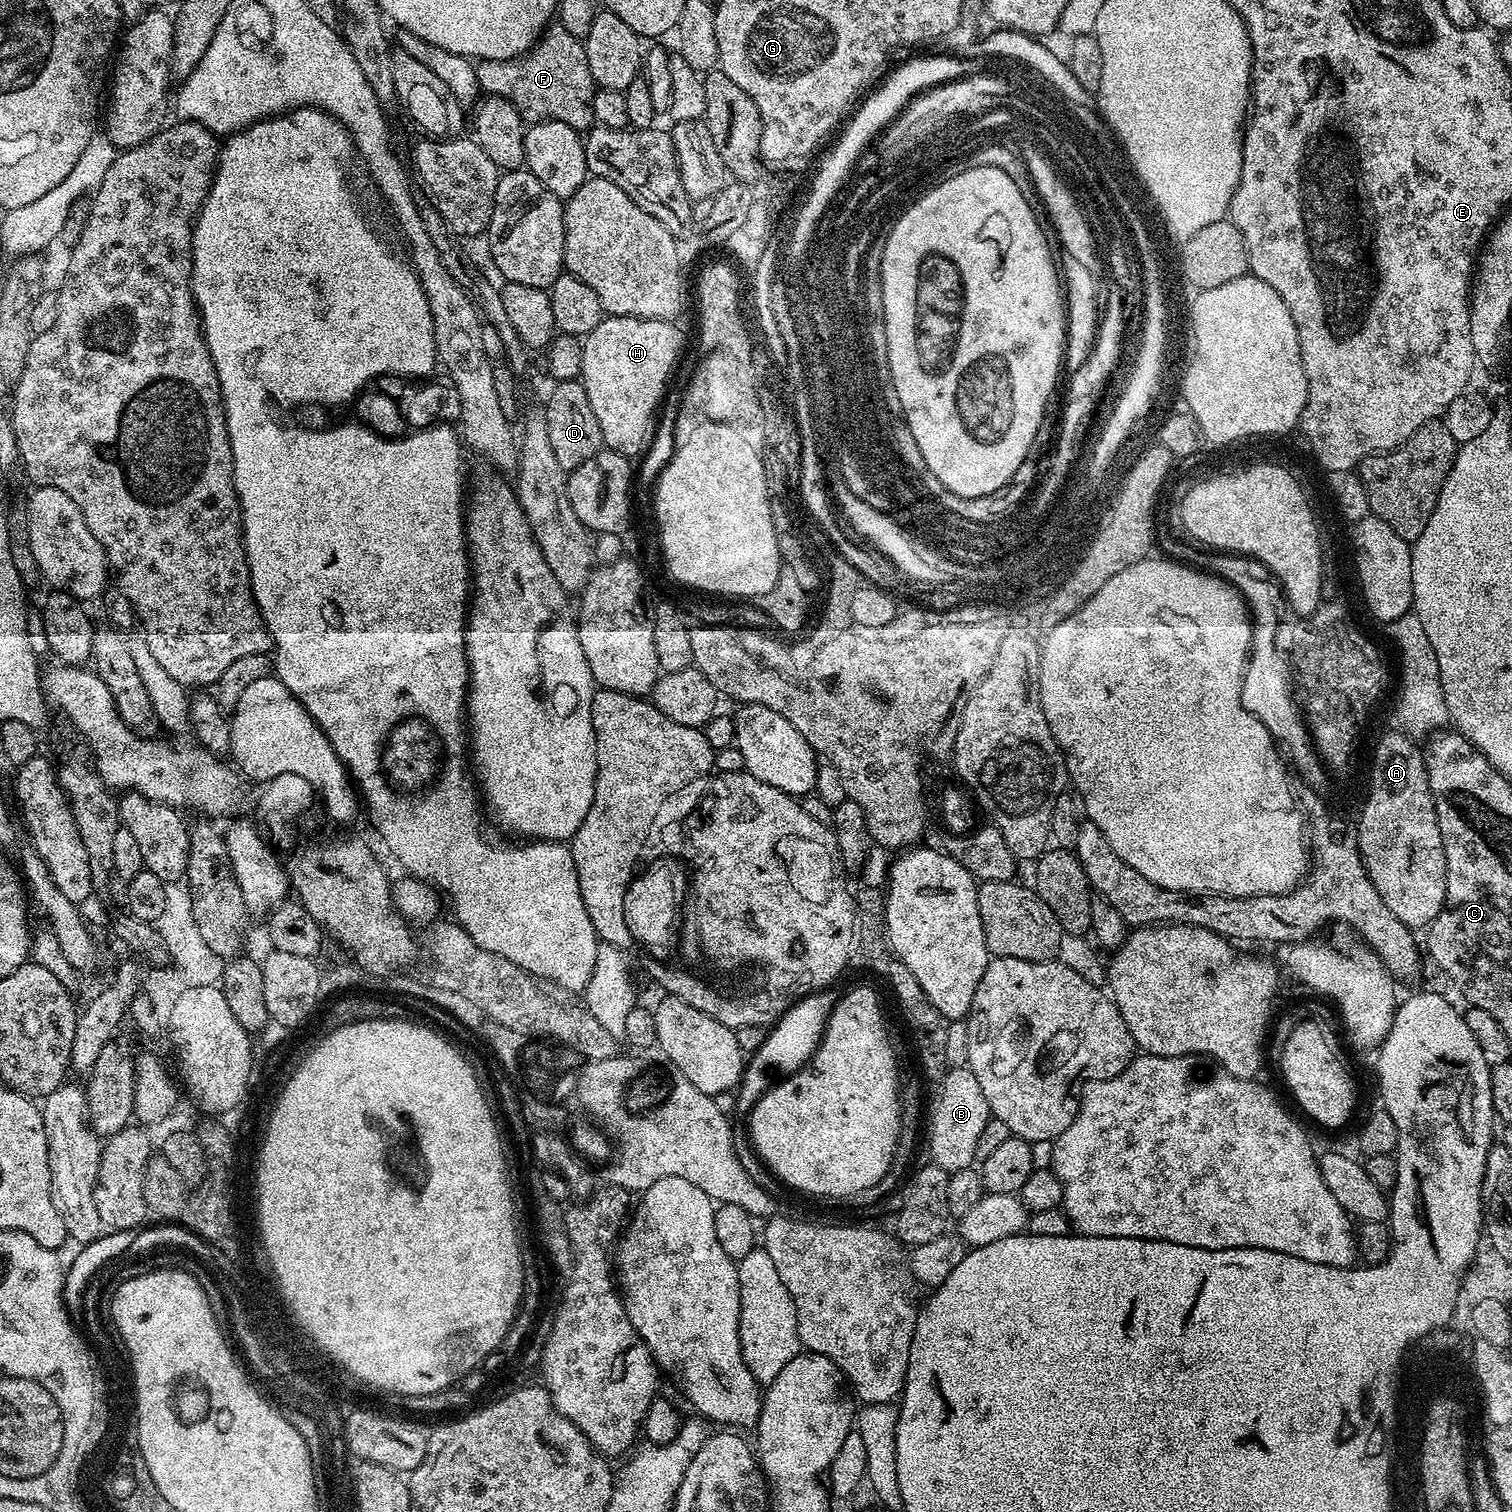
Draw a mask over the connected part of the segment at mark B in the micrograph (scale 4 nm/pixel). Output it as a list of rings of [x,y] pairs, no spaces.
[[[949,1068],[944,1079],[938,1085],[940,1093],[932,1104],[932,1117],[927,1117],[928,1148],[932,1151],[931,1163],[950,1174],[973,1167],[978,1150],[978,1138],[986,1122],[990,1118],[986,1094],[982,1094],[982,1086],[978,1086],[978,1078],[974,1078],[971,1068]]]

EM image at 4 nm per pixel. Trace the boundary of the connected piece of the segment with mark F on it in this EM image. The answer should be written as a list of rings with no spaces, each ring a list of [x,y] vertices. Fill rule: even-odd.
[[[559,22],[549,23],[540,34],[539,40],[522,56],[509,60],[482,60],[476,64],[476,77],[481,89],[491,96],[501,96],[510,101],[520,111],[525,121],[557,120],[577,130],[593,127],[592,93],[594,85],[590,74],[590,62],[586,62],[586,50],[581,37],[570,34]]]

